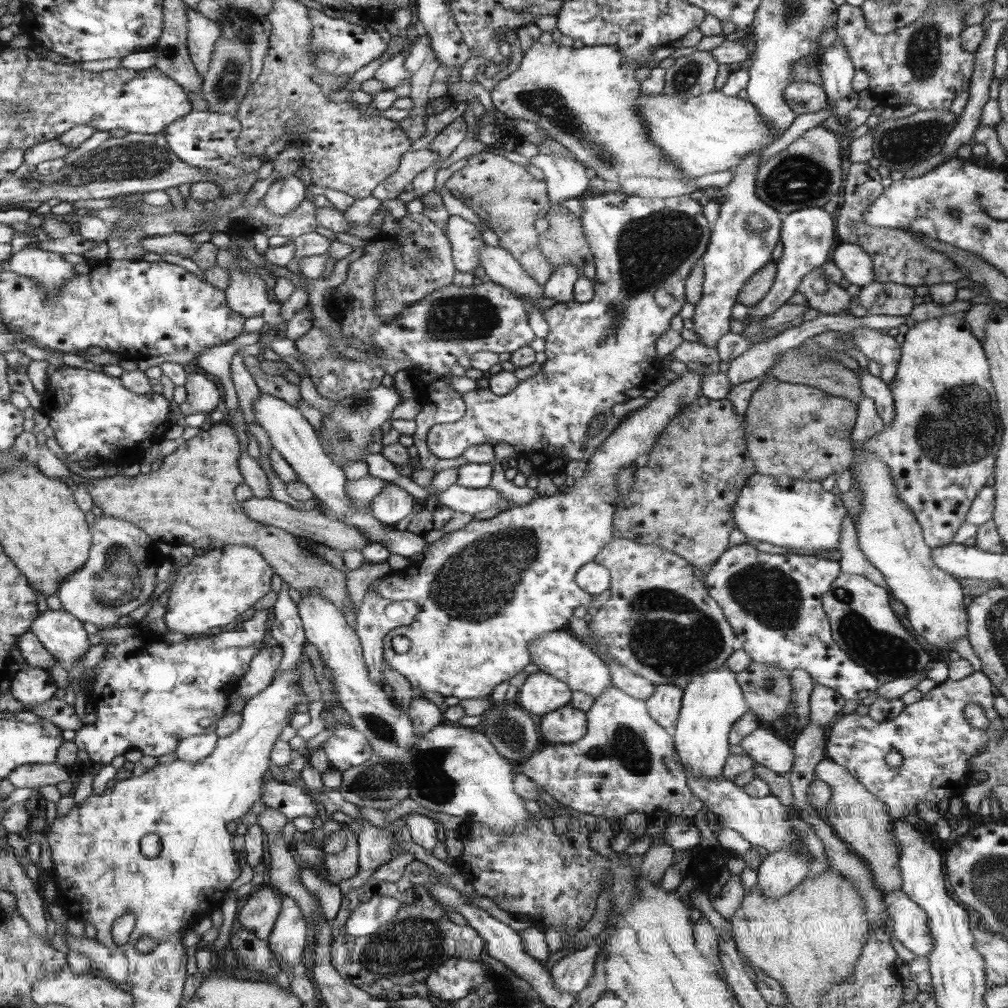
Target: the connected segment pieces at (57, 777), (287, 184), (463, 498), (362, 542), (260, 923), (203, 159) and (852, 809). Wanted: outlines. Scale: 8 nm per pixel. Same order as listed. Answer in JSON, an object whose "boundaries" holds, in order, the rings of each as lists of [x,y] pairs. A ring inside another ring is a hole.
{"boundaries":[[[[23,764],[9,776],[16,788],[38,789],[70,780],[70,771],[54,764]]],[[[293,172],[272,183],[262,202],[270,213],[284,217],[302,205],[306,198],[306,191],[307,186]]],[[[458,483],[446,488],[446,490],[433,490],[430,486],[424,487],[430,494],[435,494],[441,505],[454,511],[462,511],[470,514],[484,512],[490,508],[499,508],[501,512],[508,510],[512,504],[502,496],[495,488],[471,489],[460,486]]],[[[252,497],[251,499],[243,500],[241,502],[241,507],[245,513],[256,522],[268,526],[280,527],[282,530],[289,531],[290,534],[293,534],[296,537],[312,539],[313,543],[333,548],[339,553],[350,550],[362,552],[364,547],[368,546],[368,544],[372,544],[361,530],[357,530],[357,528],[354,528],[349,524],[344,524],[336,519],[329,519],[319,508],[313,509],[312,511],[300,511],[299,509],[294,509],[294,507],[287,503],[278,501],[272,497]]],[[[270,886],[256,888],[242,906],[238,922],[260,940],[267,940],[280,916],[282,900],[284,897],[280,890]]],[[[198,112],[190,114],[170,126],[162,133],[166,138],[168,149],[176,154],[182,162],[196,168],[207,168],[209,172],[223,175],[224,178],[236,178],[250,172],[256,172],[265,158],[244,155],[236,147],[236,140],[241,132],[241,123],[237,116],[216,112]]],[[[828,756],[817,765],[816,778],[829,783],[832,787],[833,794],[823,817],[834,830],[834,835],[841,838],[854,853],[863,858],[871,870],[874,885],[878,889],[884,893],[900,890],[902,886],[900,851],[892,834],[893,820],[888,814],[885,803],[868,792],[857,778],[854,778],[843,766],[830,760]]]]}

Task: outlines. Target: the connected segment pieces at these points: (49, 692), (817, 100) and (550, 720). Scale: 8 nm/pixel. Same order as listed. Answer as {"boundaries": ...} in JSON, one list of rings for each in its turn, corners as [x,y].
{"boundaries":[[[[26,662],[22,669],[10,676],[12,680],[11,694],[22,701],[24,706],[36,706],[44,704],[54,698],[56,686],[50,680],[46,669],[32,667]]],[[[795,81],[786,86],[785,99],[797,116],[826,109],[828,103],[828,96],[821,86],[812,82]]],[[[572,705],[544,714],[539,721],[548,743],[574,744],[588,732],[588,715]]]]}

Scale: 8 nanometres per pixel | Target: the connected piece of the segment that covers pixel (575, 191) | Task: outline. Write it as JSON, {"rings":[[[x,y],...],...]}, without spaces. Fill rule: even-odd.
{"rings":[[[538,154],[530,162],[544,173],[551,205],[562,206],[565,201],[577,198],[590,184],[587,168],[568,156]]]}

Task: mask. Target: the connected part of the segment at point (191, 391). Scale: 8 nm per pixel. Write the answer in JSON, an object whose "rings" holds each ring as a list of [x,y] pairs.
{"rings":[[[192,372],[187,376],[185,382],[187,401],[179,405],[182,414],[198,414],[200,412],[214,411],[218,402],[222,400],[220,388],[214,386],[212,380],[208,380],[204,374]]]}

